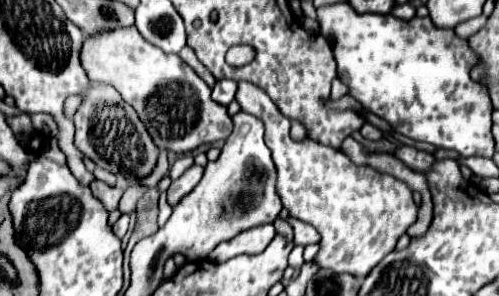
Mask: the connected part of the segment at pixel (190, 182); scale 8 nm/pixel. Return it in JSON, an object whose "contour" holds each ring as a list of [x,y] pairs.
{"contour":[[[192,165],[180,179],[172,181],[172,185],[170,185],[170,189],[168,189],[168,203],[170,203],[172,207],[178,205],[180,199],[198,185],[198,181],[202,179],[202,171],[204,171],[202,167]]]}

